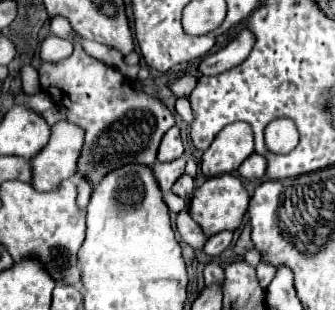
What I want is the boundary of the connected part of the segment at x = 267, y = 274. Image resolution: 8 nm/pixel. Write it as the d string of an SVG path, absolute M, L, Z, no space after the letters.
M257 265L257 279L259 279L259 285L263 287L263 289L267 289L269 287L269 283L273 281L273 277L275 277L275 273L277 273L277 269L273 269L273 265Z

